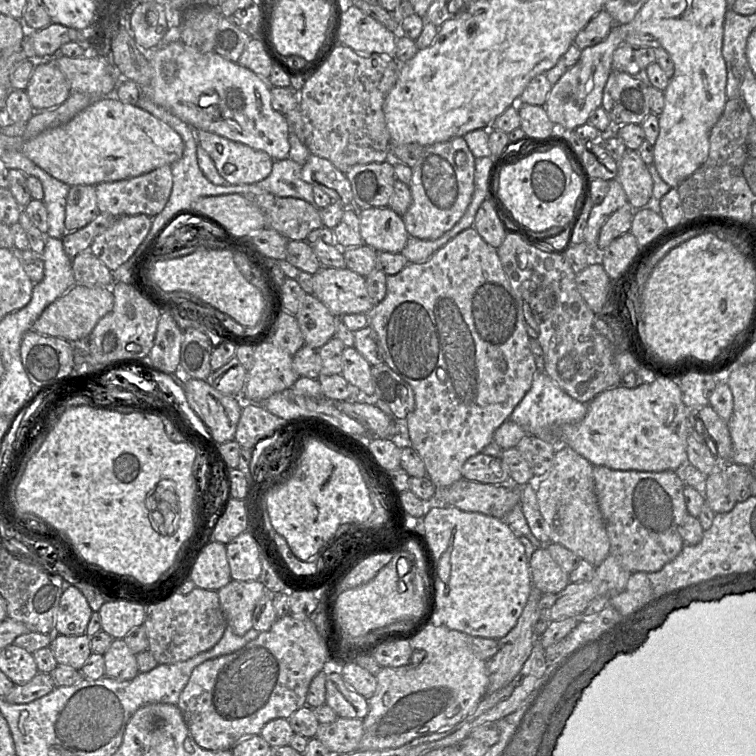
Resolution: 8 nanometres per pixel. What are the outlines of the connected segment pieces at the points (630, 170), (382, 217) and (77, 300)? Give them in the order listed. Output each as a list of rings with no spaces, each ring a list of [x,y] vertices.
[[[628,149],[617,163],[616,179],[620,182],[628,203],[634,210],[646,206],[653,192],[653,180],[648,166],[636,150]]]
[[[390,207],[357,211],[360,217],[360,234],[365,245],[377,252],[401,253],[409,239],[402,216]]]
[[[74,285],[64,295],[48,305],[32,325],[33,331],[75,342],[87,338],[98,321],[114,306],[111,287],[86,287]]]

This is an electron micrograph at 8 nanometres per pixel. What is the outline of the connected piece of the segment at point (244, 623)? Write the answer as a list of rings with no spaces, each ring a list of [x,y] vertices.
[[[231,580],[220,588],[218,597],[227,626],[239,636],[253,628],[252,615],[258,601],[266,593],[266,587],[259,580]]]

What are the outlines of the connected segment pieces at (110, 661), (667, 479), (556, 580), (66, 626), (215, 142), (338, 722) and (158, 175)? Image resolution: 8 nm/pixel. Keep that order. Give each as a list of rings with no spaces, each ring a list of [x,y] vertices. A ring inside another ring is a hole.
[[[114,639],[105,652],[105,676],[118,681],[131,680],[139,673],[135,653],[123,639]]]
[[[593,466],[593,478],[598,506],[610,541],[610,554],[616,557],[623,568],[630,572],[658,571],[680,553],[685,545],[680,526],[688,511],[684,498],[686,483],[675,471],[614,470],[606,466]]]
[[[545,545],[534,551],[529,568],[532,584],[543,594],[558,593],[570,582],[569,574],[555,562]]]
[[[63,579],[62,589],[54,620],[54,633],[65,636],[83,635],[93,611],[85,596],[74,585]]]
[[[195,130],[195,133],[197,144],[209,154],[229,184],[252,184],[271,174],[274,160],[266,152],[209,131]]]
[[[338,716],[332,723],[319,723],[315,738],[321,741],[332,755],[350,753],[360,749],[363,732],[362,719]]]
[[[164,165],[148,173],[114,182],[103,182],[95,186],[100,213],[114,217],[145,214],[158,215],[166,206],[173,187],[171,165]]]

